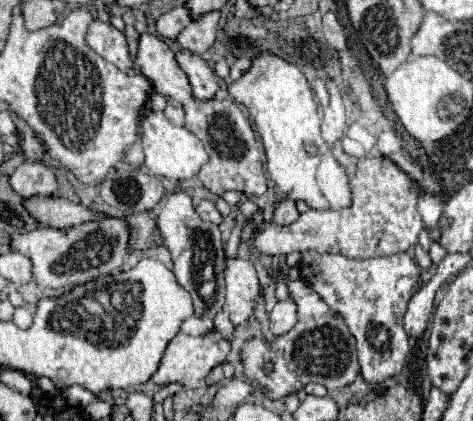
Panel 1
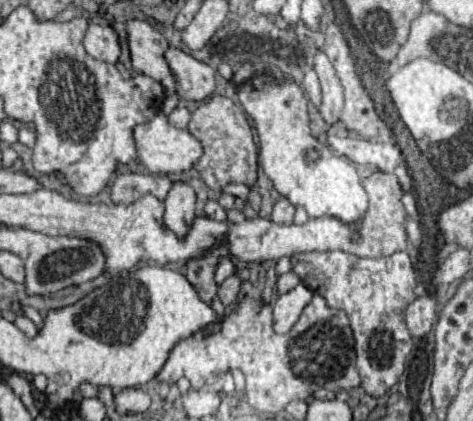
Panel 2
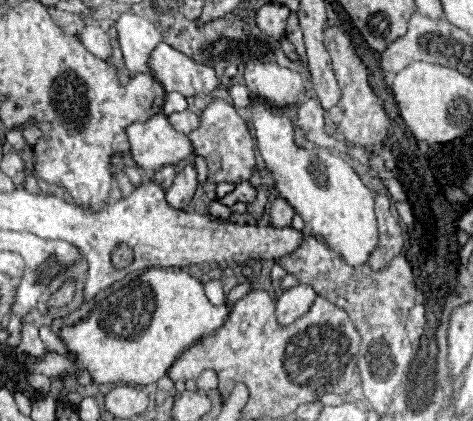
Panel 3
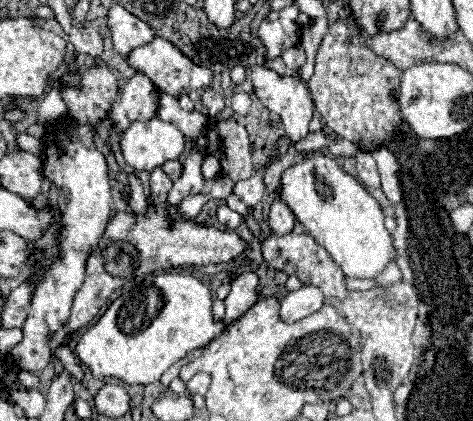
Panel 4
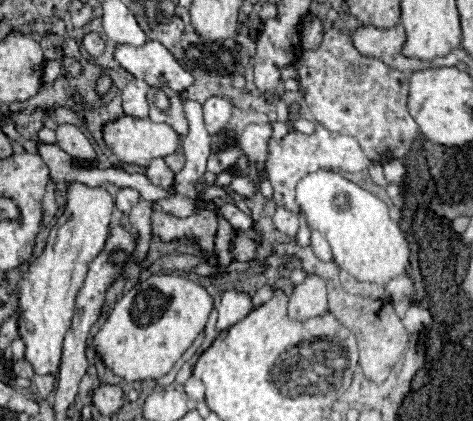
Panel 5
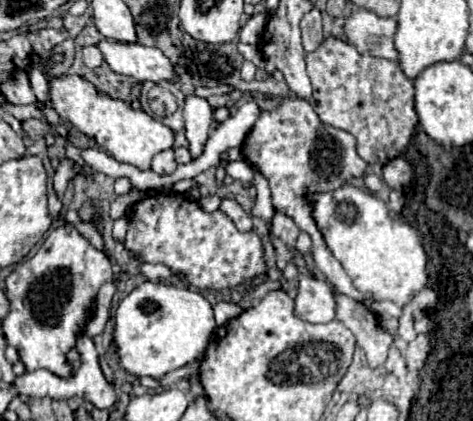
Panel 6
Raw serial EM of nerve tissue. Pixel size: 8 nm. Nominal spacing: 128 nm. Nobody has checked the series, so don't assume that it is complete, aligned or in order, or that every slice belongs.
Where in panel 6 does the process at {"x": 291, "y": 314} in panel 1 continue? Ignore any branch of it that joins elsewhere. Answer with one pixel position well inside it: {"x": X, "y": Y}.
{"x": 316, "y": 303}

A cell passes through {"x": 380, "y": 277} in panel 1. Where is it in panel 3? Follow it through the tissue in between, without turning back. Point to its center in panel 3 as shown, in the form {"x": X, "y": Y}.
{"x": 378, "y": 301}

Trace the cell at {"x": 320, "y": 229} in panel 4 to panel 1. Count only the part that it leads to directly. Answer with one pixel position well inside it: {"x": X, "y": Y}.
{"x": 286, "y": 112}

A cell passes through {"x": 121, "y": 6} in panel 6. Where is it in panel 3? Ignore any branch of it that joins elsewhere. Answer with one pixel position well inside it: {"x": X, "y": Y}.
{"x": 138, "y": 37}

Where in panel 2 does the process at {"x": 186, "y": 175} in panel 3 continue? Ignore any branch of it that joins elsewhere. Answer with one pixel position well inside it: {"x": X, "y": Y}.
{"x": 179, "y": 208}

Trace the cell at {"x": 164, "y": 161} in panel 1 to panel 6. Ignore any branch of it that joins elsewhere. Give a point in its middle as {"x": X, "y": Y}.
{"x": 130, "y": 137}

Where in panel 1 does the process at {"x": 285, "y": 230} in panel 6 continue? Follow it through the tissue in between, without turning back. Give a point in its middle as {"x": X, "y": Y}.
{"x": 286, "y": 213}

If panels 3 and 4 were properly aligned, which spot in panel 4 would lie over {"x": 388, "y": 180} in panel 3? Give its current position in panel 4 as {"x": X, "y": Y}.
{"x": 385, "y": 176}

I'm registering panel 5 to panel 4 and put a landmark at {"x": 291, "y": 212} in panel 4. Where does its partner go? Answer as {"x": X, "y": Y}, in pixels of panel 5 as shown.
{"x": 295, "y": 210}

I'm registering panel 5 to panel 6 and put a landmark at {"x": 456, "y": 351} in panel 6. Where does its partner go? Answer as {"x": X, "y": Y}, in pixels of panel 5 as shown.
{"x": 454, "y": 353}

